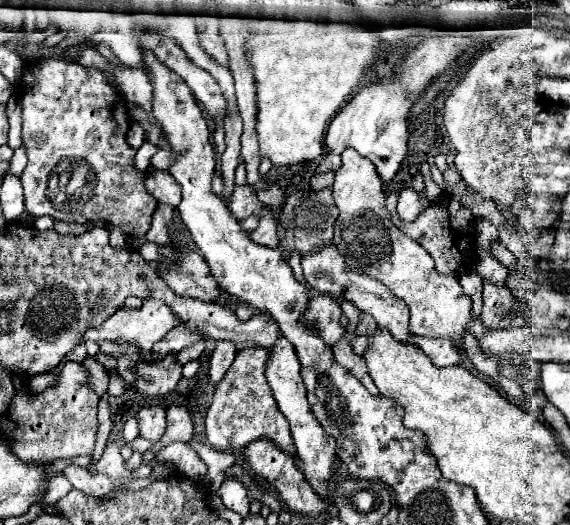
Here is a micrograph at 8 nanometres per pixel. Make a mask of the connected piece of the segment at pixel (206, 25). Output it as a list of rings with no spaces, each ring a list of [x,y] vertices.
[[[198,16],[196,20],[198,20],[198,30],[202,30],[198,34],[202,48],[222,66],[228,67],[229,56],[226,51],[226,42],[218,30],[218,20],[214,16]]]

